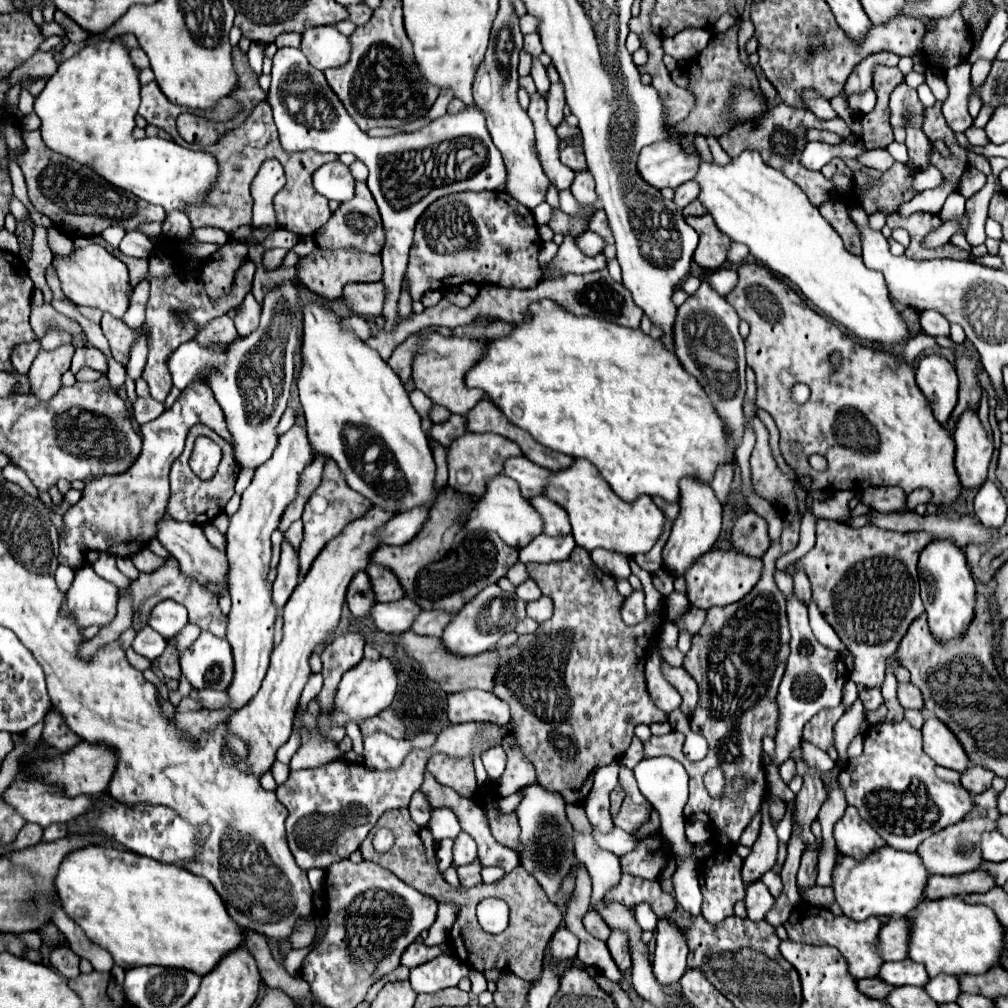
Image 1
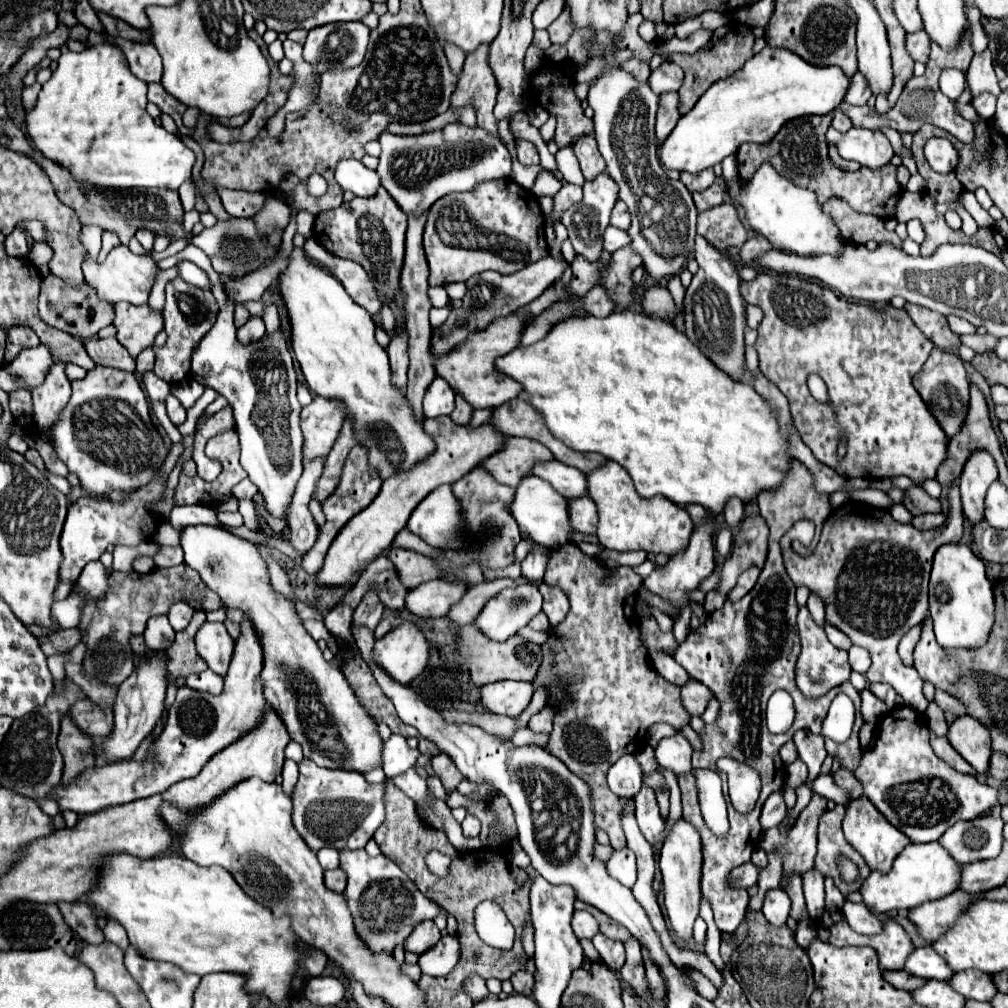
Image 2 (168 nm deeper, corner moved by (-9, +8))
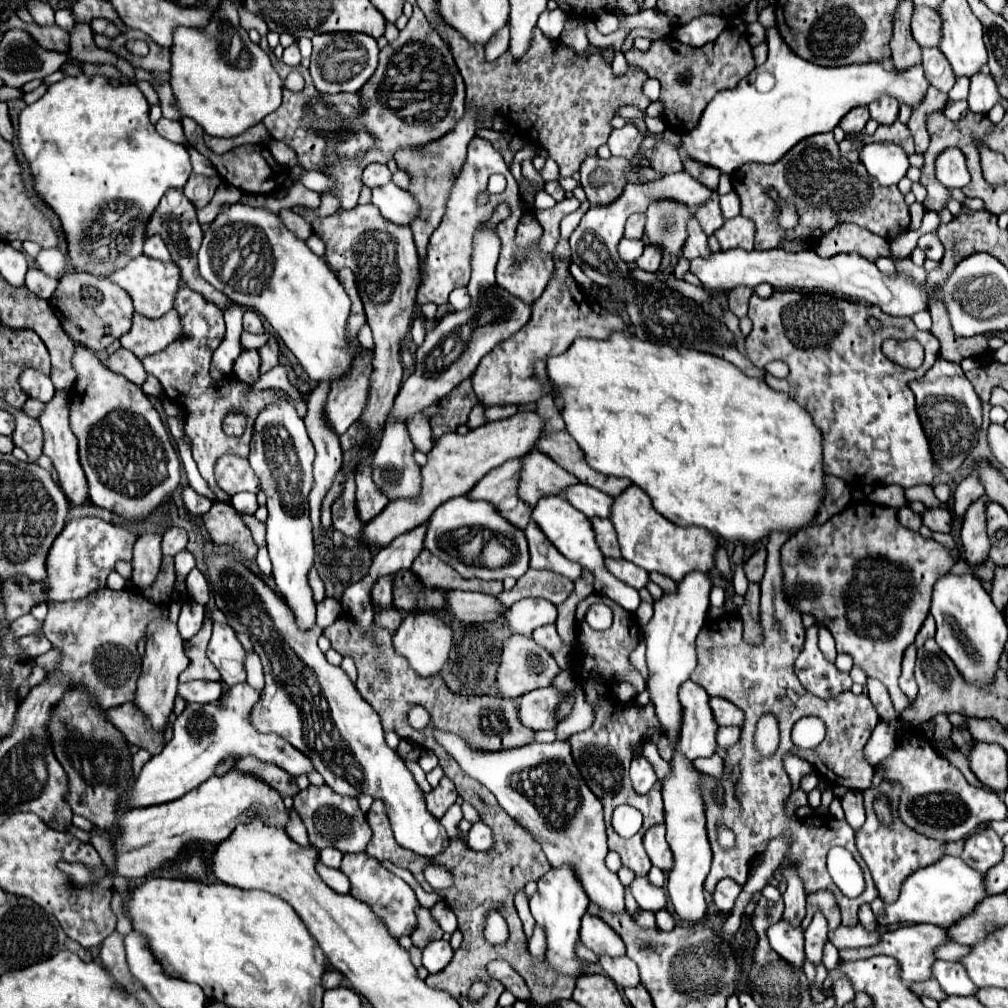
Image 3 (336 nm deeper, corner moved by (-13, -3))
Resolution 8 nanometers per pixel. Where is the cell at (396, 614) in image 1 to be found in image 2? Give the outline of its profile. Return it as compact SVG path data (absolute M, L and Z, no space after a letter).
M431 580L407 596L407 610L421 618L439 618L445 616L453 604L461 600L469 586L461 582L447 582L447 580Z

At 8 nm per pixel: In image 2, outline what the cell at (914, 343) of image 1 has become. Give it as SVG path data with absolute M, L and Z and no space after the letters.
M988 333L984 335L962 335L960 340L962 345L971 347L976 354L992 352L998 343L998 339Z

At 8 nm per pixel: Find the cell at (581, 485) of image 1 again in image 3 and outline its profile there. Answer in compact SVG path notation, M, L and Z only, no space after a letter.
M637 485L627 487L621 495L613 497L611 505L611 523L619 537L621 557L625 561L633 561L635 565L643 567L645 571L659 571L673 581L681 581L691 571L711 571L713 569L713 555L717 541L715 537L703 527L679 527L665 519L661 513L653 511L651 501L647 499L645 491Z

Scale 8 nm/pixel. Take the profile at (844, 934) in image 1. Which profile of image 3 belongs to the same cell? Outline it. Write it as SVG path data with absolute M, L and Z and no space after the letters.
M909 925L909 927L901 927L897 931L887 931L881 941L877 945L871 947L861 947L861 949L841 949L839 957L843 961L857 961L857 959L869 959L875 955L889 955L895 957L899 961L901 967L901 979L909 985L915 981L927 981L931 977L931 965L935 961L933 957L933 949L941 943L947 943L947 935L943 927L937 925Z

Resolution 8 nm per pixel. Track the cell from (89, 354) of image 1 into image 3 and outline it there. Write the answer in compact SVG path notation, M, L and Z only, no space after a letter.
M117 349L115 353L111 353L109 357L107 357L107 361L105 361L105 367L107 369L113 369L113 371L117 371L117 373L121 373L125 379L129 379L131 383L135 383L135 385L143 385L143 381L145 381L145 377L147 377L147 373L145 373L145 369L143 369L143 363L131 353L131 351L127 351L127 349Z

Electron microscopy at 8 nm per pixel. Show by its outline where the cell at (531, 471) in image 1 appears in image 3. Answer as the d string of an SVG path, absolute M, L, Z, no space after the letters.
M577 483L571 485L563 491L565 499L579 509L581 513L585 513L587 517L609 517L611 513L611 497L591 485L585 483Z

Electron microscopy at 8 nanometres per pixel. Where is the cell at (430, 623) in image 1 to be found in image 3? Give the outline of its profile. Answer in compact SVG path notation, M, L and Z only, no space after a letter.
M529 569L521 579L517 579L511 591L501 591L497 595L497 601L503 607L511 607L519 599L541 597L541 599L551 601L553 605L559 605L567 599L571 589L573 589L573 581L559 573Z

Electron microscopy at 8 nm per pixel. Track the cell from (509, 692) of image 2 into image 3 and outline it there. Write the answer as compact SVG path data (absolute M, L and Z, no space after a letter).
M547 687L535 689L521 695L521 703L517 707L517 717L521 723L533 731L537 729L555 729L555 709L563 701L563 693Z

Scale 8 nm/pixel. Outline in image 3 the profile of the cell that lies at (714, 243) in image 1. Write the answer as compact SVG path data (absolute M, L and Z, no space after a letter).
M733 217L723 223L721 229L713 233L721 245L721 249L745 249L753 251L753 235L755 235L755 223L747 217Z

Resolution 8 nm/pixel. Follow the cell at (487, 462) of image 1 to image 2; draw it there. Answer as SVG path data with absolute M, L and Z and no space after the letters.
M511 436L507 438L507 444L501 452L489 456L483 462L483 468L501 484L517 488L519 482L531 474L535 464L549 460L555 460L555 456L543 444L537 444L529 438Z

